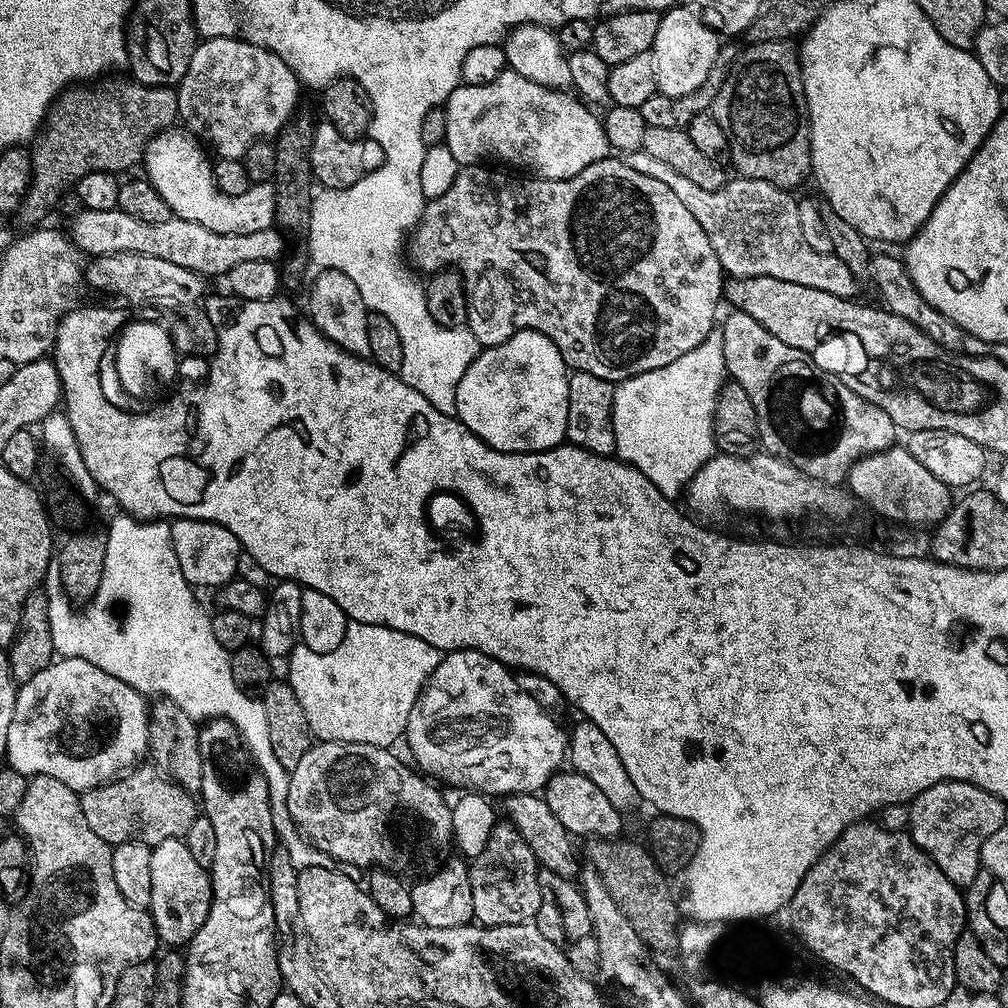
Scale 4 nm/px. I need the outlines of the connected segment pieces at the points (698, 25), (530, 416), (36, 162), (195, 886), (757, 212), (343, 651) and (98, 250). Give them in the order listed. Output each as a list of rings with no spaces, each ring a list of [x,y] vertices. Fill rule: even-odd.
[[[677,6],[663,13],[658,34],[650,49],[654,58],[657,92],[673,97],[690,94],[690,90],[698,90],[698,86],[706,82],[706,74],[710,74],[716,64],[716,57],[722,51],[719,42],[721,43],[717,33],[707,28],[691,8]]]
[[[527,328],[474,357],[456,391],[456,419],[499,452],[549,452],[566,440],[570,369],[546,334]]]
[[[141,82],[132,84],[116,84],[113,88],[92,88],[96,86],[72,86],[56,97],[48,110],[48,115],[42,125],[42,131],[35,137],[30,148],[32,157],[32,185],[22,198],[14,220],[21,224],[21,229],[32,230],[43,225],[48,211],[55,206],[63,194],[64,188],[71,189],[86,174],[95,172],[110,172],[121,174],[127,168],[132,168],[144,159],[144,149],[160,132],[169,131],[172,123],[177,123],[180,111],[175,91],[168,86],[153,86]]]
[[[166,838],[151,845],[150,884],[152,902],[150,915],[156,923],[156,934],[168,946],[184,946],[192,939],[202,922],[206,922],[212,905],[212,878],[209,869],[199,864],[180,838]]]
[[[644,151],[626,152],[622,156],[630,170],[658,178],[666,182],[686,205],[686,210],[698,218],[698,226],[706,230],[714,254],[729,277],[769,275],[785,282],[814,287],[842,297],[855,297],[858,278],[831,252],[818,254],[802,235],[802,222],[798,222],[798,200],[791,191],[761,180],[729,179],[718,190],[702,190],[695,182],[689,182],[683,174],[664,165],[658,158]]]
[[[349,623],[346,638],[338,650],[330,654],[318,654],[300,642],[286,658],[288,675],[286,681],[306,714],[309,730],[317,741],[342,742],[343,744],[365,744],[391,749],[396,739],[403,737],[408,730],[410,710],[420,697],[420,691],[428,679],[438,670],[442,654],[430,642],[414,638],[402,630],[373,624]]]
[[[117,207],[110,210],[80,210],[72,220],[72,232],[70,231],[72,243],[89,257],[137,252],[174,262],[175,265],[194,271],[203,278],[223,277],[241,262],[279,261],[286,252],[284,238],[285,233],[275,227],[258,230],[255,234],[218,234],[189,220],[173,218],[166,222],[138,222],[138,218],[130,218],[130,214]]]

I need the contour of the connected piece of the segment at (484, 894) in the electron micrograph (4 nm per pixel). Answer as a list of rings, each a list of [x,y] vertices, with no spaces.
[[[496,823],[490,834],[490,842],[486,842],[486,850],[471,861],[468,877],[474,898],[472,914],[481,925],[493,928],[535,921],[542,902],[540,868],[530,846],[526,846],[526,838],[518,834],[513,824]]]

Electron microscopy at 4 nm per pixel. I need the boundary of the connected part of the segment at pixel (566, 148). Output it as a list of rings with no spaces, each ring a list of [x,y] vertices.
[[[511,70],[498,74],[494,82],[461,83],[448,96],[444,108],[444,144],[462,166],[479,164],[489,156],[520,168],[533,168],[542,180],[577,176],[586,166],[609,159],[610,149],[603,119],[595,116],[583,99],[568,94],[530,82]]]

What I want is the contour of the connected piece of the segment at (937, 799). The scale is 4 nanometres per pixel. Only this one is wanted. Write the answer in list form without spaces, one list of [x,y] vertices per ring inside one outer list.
[[[943,780],[918,794],[907,805],[908,825],[913,843],[927,852],[950,882],[967,886],[982,871],[982,846],[994,830],[1006,823],[1005,801],[992,792],[982,790],[970,782]]]

